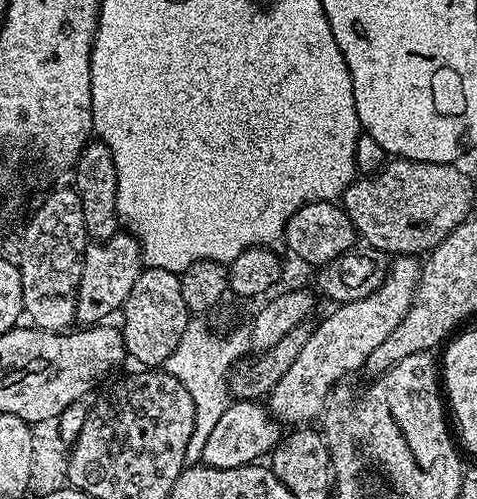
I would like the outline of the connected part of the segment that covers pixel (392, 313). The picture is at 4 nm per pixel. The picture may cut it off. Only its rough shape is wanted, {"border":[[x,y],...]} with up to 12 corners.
{"border":[[395,256],[376,292],[311,328],[268,408],[286,427],[327,412],[414,302],[422,267]]}

